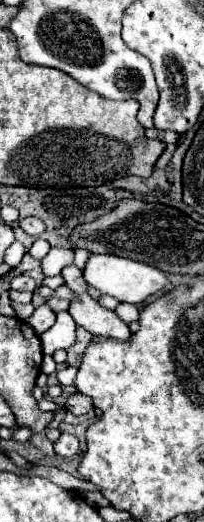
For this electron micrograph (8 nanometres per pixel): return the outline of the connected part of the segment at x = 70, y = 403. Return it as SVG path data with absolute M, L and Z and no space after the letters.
M79 392L71 394L71 396L65 400L65 410L73 412L73 414L77 414L77 416L87 414L91 408L93 408L91 398L87 398L85 394L79 394Z

